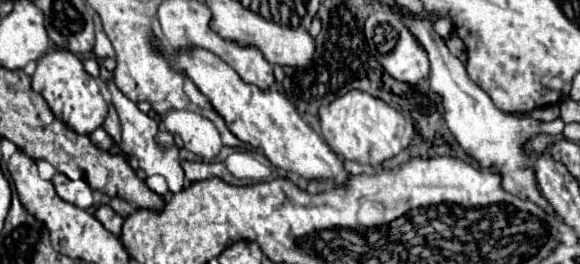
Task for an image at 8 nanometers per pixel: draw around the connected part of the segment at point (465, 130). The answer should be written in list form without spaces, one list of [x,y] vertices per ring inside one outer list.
[[[403,16],[403,22],[409,26],[409,30],[415,34],[415,38],[423,44],[423,48],[429,54],[431,62],[431,72],[429,72],[429,82],[433,92],[443,96],[443,106],[445,106],[445,122],[453,136],[457,138],[459,146],[479,160],[483,168],[493,168],[503,174],[503,188],[507,192],[513,192],[521,198],[527,198],[545,210],[549,210],[549,202],[541,196],[533,170],[527,162],[527,156],[523,152],[523,142],[529,140],[531,136],[545,132],[545,134],[561,134],[563,132],[563,120],[557,118],[553,122],[537,122],[531,118],[515,118],[503,114],[499,108],[495,108],[493,100],[467,76],[465,64],[449,52],[441,36],[433,30],[433,26],[427,20],[411,20]]]

